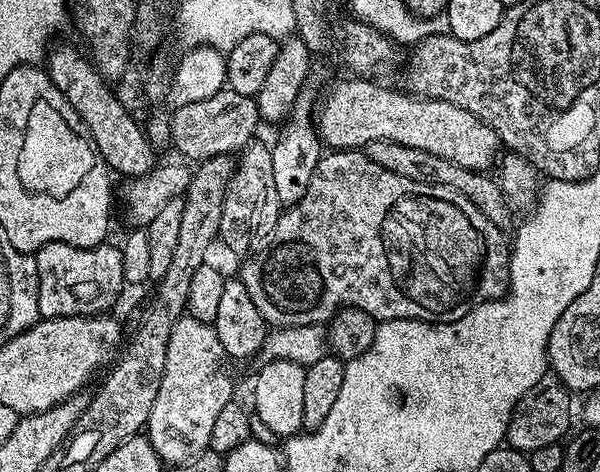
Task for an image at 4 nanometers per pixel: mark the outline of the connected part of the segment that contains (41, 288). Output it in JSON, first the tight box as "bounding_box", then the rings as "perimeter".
{"bounding_box":[36,242,124,318],"perimeter":[[[49,242],[36,252],[38,264],[38,313],[42,318],[84,318],[113,311],[114,301],[124,287],[122,251],[103,244],[80,248],[63,242]]]}

